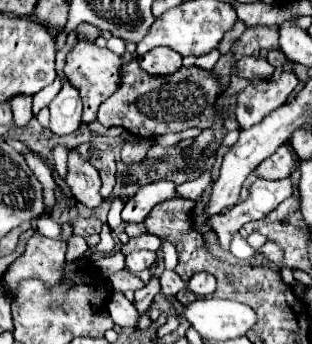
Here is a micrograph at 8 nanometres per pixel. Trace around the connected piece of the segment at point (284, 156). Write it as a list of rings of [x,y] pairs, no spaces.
[[[282,144],[268,160],[264,160],[256,170],[258,170],[258,176],[262,178],[268,178],[268,180],[280,180],[280,178],[286,178],[292,174],[294,170],[294,156],[290,152],[290,146]]]

